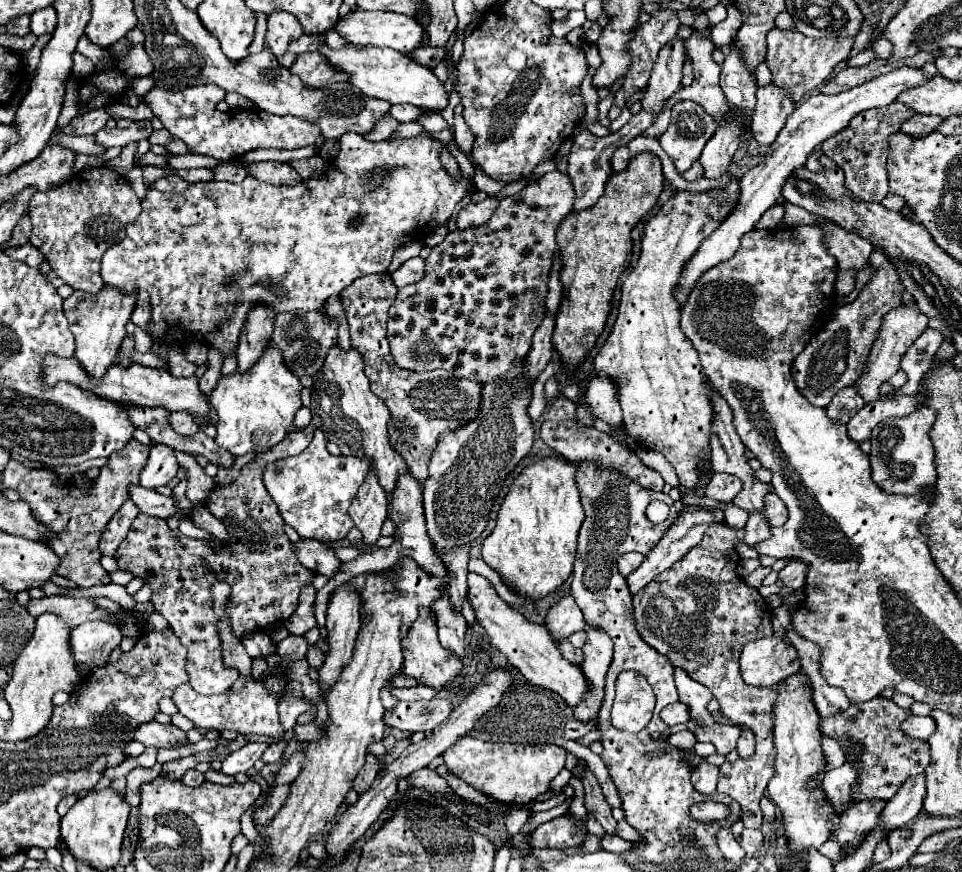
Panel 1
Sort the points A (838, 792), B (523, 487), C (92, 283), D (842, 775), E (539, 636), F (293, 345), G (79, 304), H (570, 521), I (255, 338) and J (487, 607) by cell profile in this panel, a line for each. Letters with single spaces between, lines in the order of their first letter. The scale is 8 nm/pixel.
A D
B H
C
E J
F
G
I

